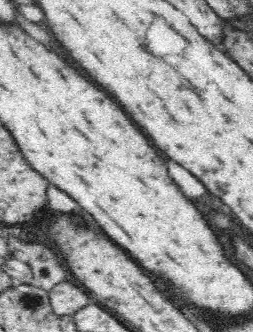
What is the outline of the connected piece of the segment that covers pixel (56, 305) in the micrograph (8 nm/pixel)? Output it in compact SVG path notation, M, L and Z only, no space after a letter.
M69 280L62 281L50 289L48 296L52 310L58 316L72 316L79 309L89 305L89 296L76 284L69 283Z

